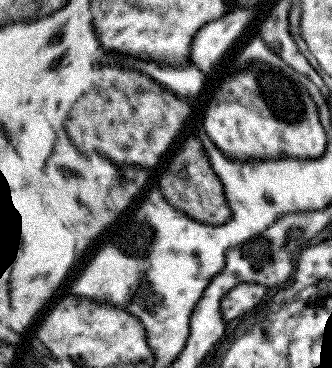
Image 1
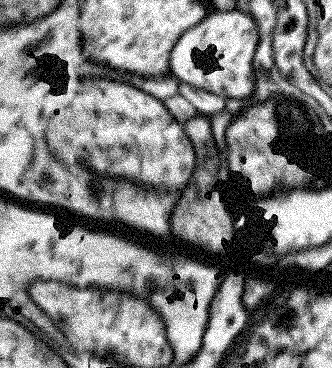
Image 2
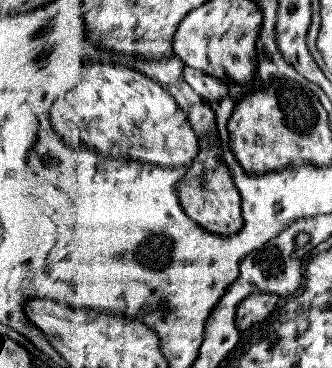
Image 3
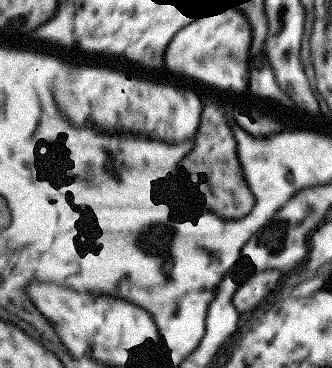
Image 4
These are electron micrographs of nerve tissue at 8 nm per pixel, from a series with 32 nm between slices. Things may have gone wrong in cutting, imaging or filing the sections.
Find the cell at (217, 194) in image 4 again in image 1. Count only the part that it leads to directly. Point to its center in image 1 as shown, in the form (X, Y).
(187, 181)

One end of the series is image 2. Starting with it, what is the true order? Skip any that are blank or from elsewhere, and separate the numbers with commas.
2, 3, 1, 4

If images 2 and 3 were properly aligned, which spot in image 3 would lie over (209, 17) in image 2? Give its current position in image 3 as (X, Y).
(213, 0)

